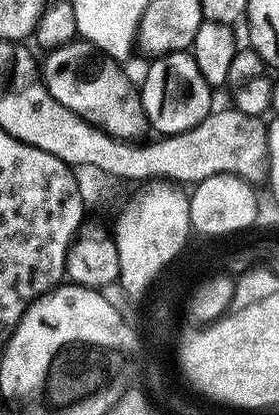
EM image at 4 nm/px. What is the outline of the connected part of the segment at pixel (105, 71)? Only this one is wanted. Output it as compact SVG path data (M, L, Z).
M80 38L52 49L43 66L45 89L67 110L79 114L89 124L102 128L117 140L132 141L147 125L145 108L141 105L141 93L129 81L118 61L97 51L88 40Z

